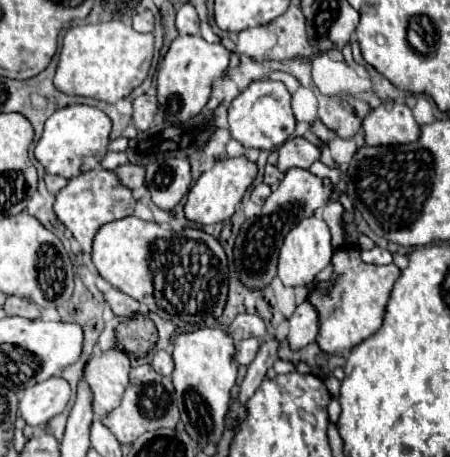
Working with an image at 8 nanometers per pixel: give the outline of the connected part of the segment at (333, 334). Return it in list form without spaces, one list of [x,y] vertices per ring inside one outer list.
[[[355,247],[339,249],[333,255],[333,267],[333,277],[317,283],[309,295],[309,301],[319,311],[319,347],[325,353],[341,355],[351,351],[355,343],[371,337],[379,329],[379,323],[383,323],[383,307],[387,305],[387,295],[391,295],[391,287],[399,277],[399,267],[395,263],[383,267],[367,265],[359,259],[359,249]]]

